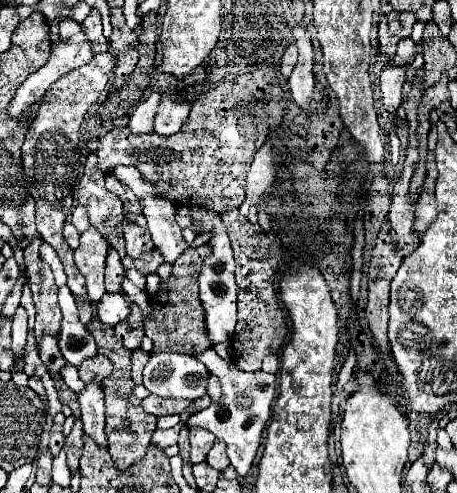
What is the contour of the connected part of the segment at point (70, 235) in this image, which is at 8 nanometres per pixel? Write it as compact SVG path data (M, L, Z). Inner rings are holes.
M66 222L66 226L64 226L64 240L68 242L68 246L72 248L72 250L76 250L78 248L78 240L80 240L80 234L78 234L78 230L74 228L74 224L70 224L70 222Z

